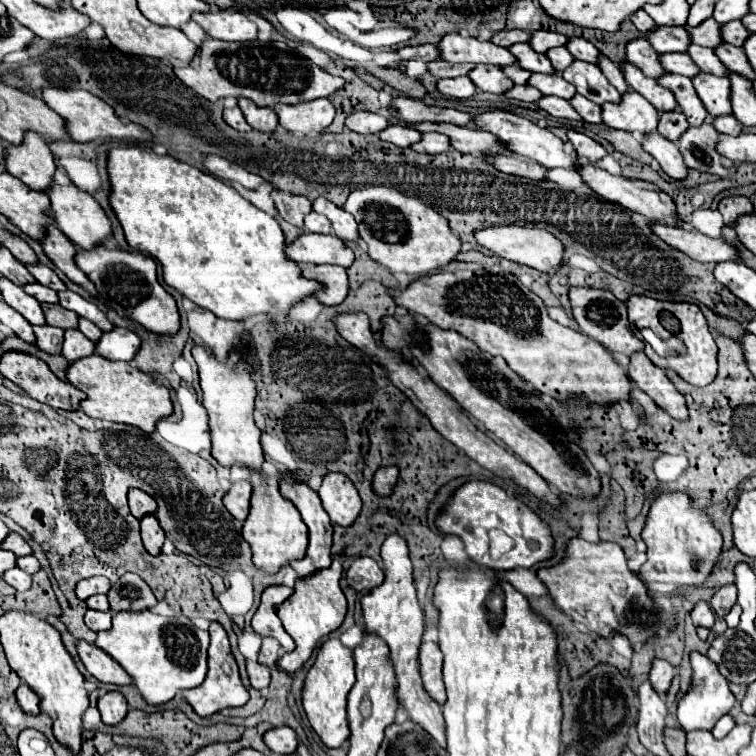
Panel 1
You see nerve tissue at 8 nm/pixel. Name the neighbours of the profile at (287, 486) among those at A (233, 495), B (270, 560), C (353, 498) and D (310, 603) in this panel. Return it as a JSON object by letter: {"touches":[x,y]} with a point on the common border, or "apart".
{"A":"apart","B":{"touches":[300,517]},"C":{"touches":[322,506]},"D":{"touches":[316,570]}}

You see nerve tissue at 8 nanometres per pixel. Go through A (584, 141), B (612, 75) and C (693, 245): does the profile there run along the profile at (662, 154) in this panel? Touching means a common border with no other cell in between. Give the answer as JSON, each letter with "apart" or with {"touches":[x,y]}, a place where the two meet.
{"A":"apart","B":"apart","C":"apart"}

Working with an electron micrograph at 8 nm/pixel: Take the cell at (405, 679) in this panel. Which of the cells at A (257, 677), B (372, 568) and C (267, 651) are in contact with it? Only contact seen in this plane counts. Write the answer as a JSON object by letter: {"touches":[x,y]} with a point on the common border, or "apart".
{"A":"apart","B":{"touches":[377,585]},"C":"apart"}

